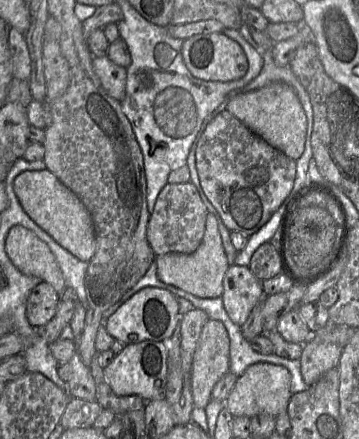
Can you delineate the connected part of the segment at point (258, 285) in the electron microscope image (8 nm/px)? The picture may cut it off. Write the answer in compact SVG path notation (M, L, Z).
M230 265L223 277L221 298L233 323L241 326L264 296L262 282L248 266Z

